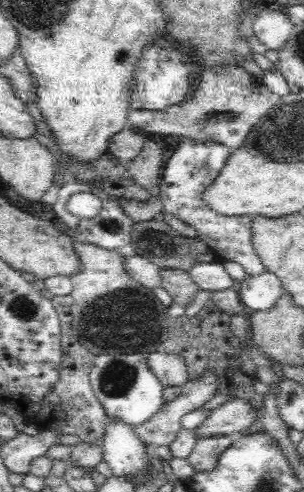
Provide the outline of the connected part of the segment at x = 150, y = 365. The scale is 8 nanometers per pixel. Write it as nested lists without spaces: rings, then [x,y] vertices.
[[[164,351],[150,353],[146,357],[146,367],[164,388],[182,386],[187,381],[186,366],[182,358],[166,354]]]

